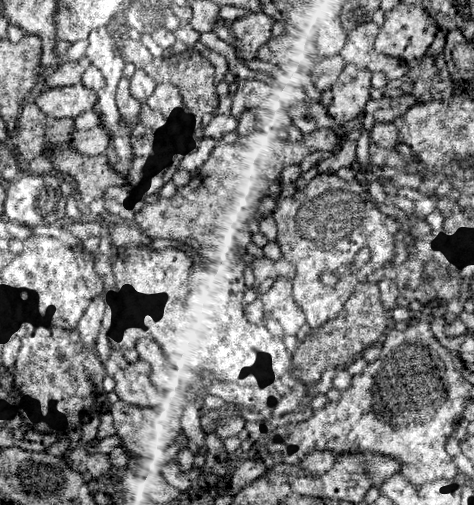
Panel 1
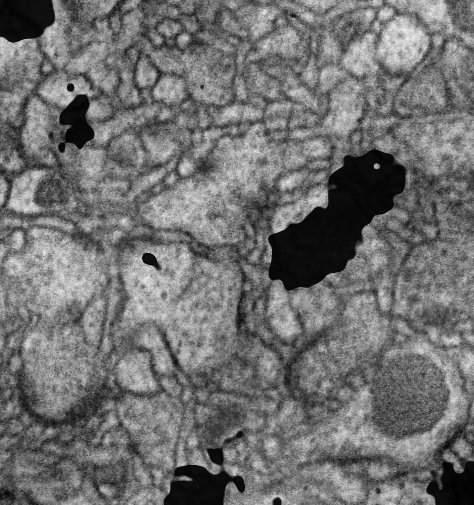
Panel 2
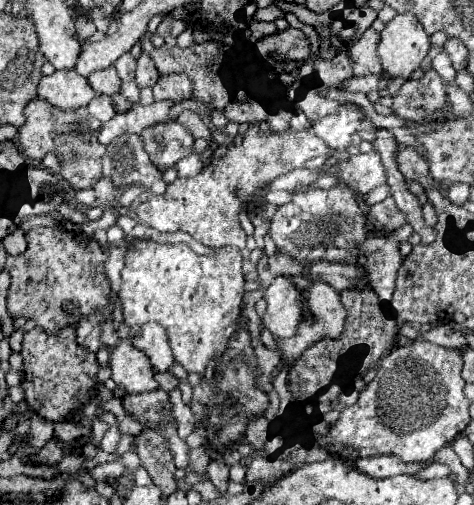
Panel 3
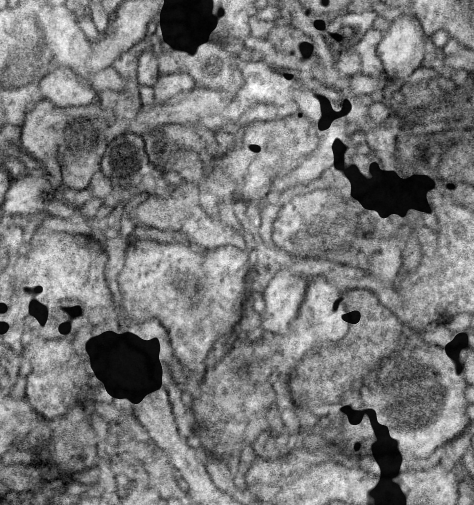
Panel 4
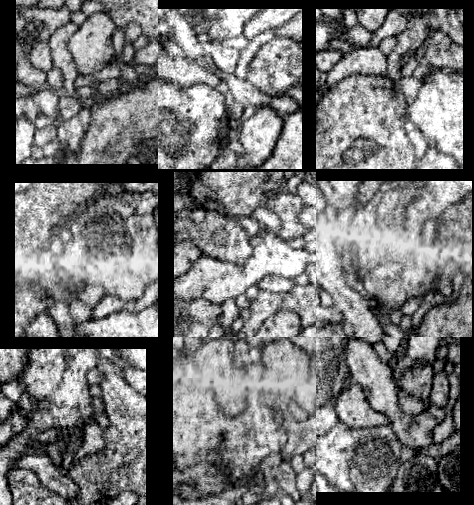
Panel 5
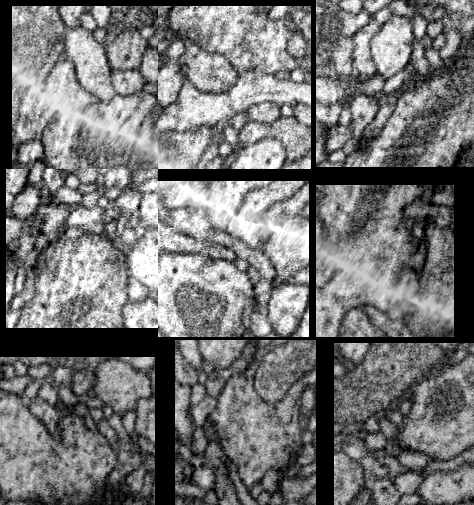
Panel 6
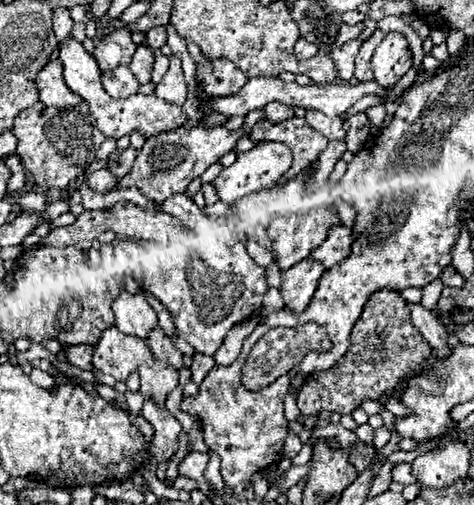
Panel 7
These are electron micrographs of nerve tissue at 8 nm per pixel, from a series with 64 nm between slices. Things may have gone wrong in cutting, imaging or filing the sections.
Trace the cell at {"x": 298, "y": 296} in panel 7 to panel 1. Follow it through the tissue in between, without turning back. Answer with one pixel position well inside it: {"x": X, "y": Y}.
{"x": 278, "y": 304}

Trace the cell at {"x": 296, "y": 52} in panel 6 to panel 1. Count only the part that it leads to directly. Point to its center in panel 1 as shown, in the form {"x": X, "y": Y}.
{"x": 283, "y": 49}

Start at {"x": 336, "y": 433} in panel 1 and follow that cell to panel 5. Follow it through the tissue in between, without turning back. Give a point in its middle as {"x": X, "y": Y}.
{"x": 112, "y": 246}

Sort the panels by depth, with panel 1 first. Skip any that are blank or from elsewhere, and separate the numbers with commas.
1, 2, 3, 4, 5, 6, 7

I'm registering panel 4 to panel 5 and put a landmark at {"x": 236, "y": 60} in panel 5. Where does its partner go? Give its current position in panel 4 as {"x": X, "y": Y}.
{"x": 260, "y": 220}

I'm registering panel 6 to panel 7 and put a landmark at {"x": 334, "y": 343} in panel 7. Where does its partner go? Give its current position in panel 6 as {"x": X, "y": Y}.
{"x": 351, "y": 356}

